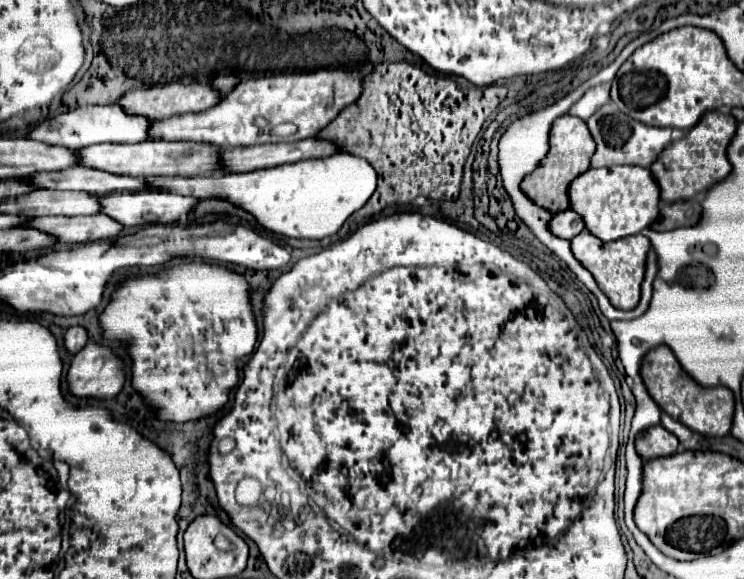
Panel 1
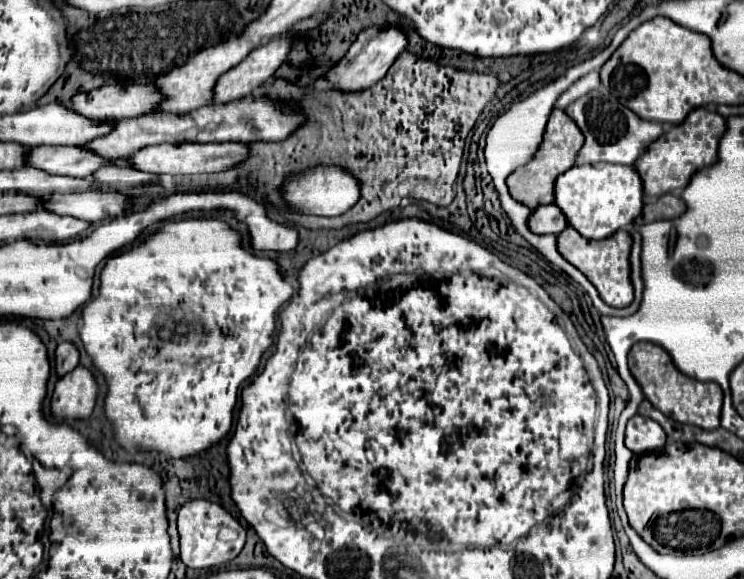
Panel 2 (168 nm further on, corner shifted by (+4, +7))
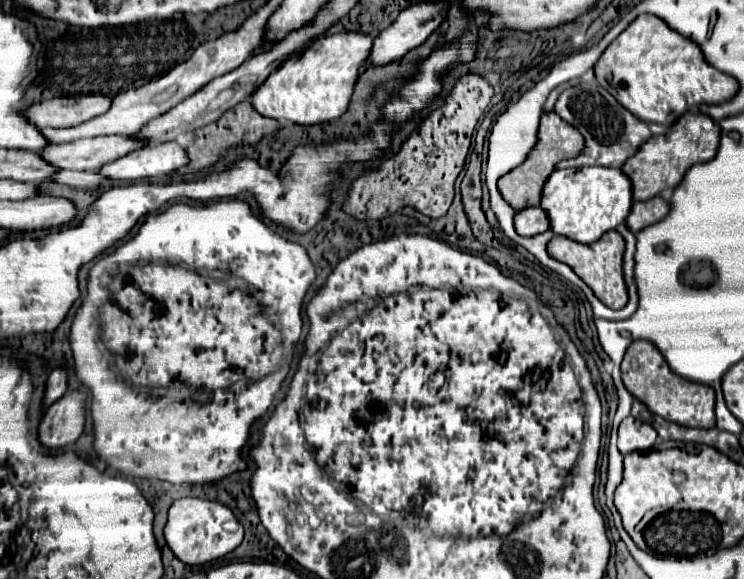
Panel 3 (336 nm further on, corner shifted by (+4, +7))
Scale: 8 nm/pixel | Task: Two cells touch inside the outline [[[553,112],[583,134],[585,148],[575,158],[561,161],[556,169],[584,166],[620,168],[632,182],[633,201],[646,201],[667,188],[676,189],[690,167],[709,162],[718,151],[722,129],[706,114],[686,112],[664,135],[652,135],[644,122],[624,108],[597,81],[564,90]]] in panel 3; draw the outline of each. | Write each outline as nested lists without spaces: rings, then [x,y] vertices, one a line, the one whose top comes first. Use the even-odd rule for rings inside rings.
[[[597,81],[580,83],[564,90],[558,97],[553,112],[556,112],[562,120],[577,128],[583,134],[585,141],[585,148],[579,156],[561,161],[556,169],[584,166],[605,166],[622,169],[624,162],[635,156],[640,146],[643,146],[652,136],[648,126],[649,122],[644,122],[644,120],[634,116]]]
[[[686,112],[664,135],[652,135],[636,155],[622,165],[622,171],[632,182],[633,201],[650,200],[667,188],[676,189],[690,167],[716,156],[721,133],[722,129],[710,116]]]

